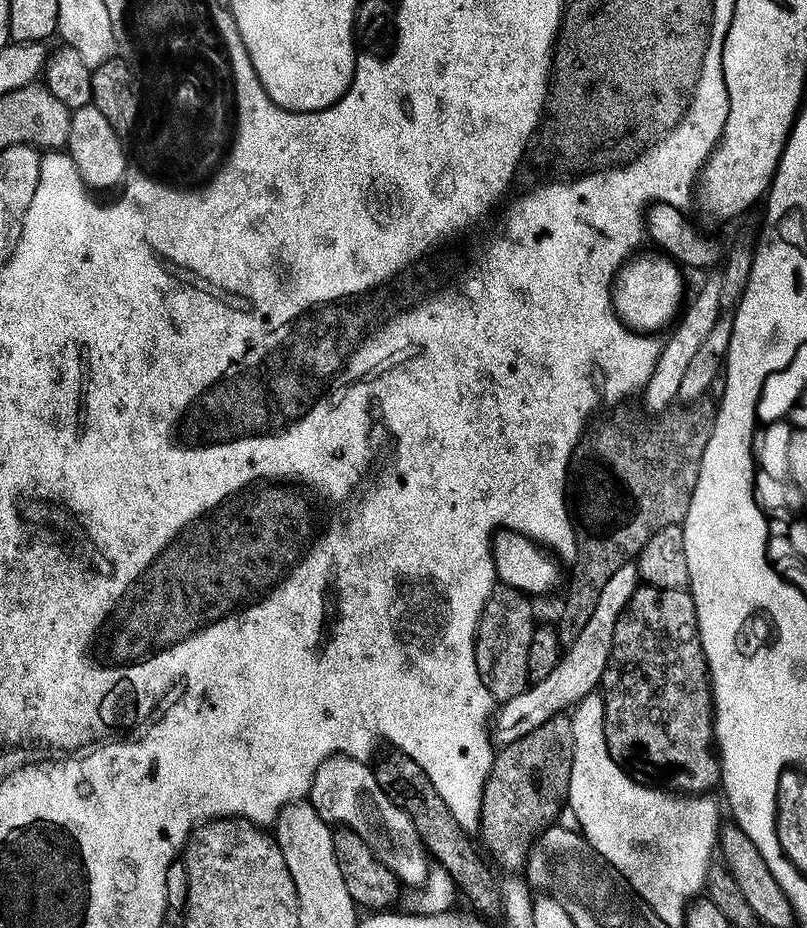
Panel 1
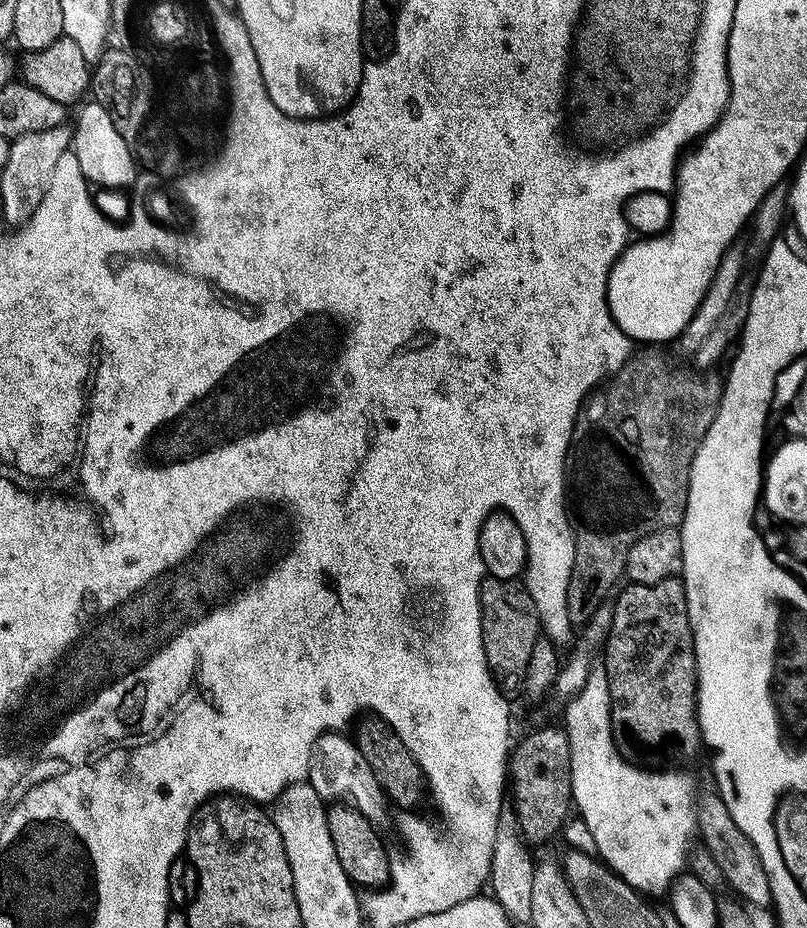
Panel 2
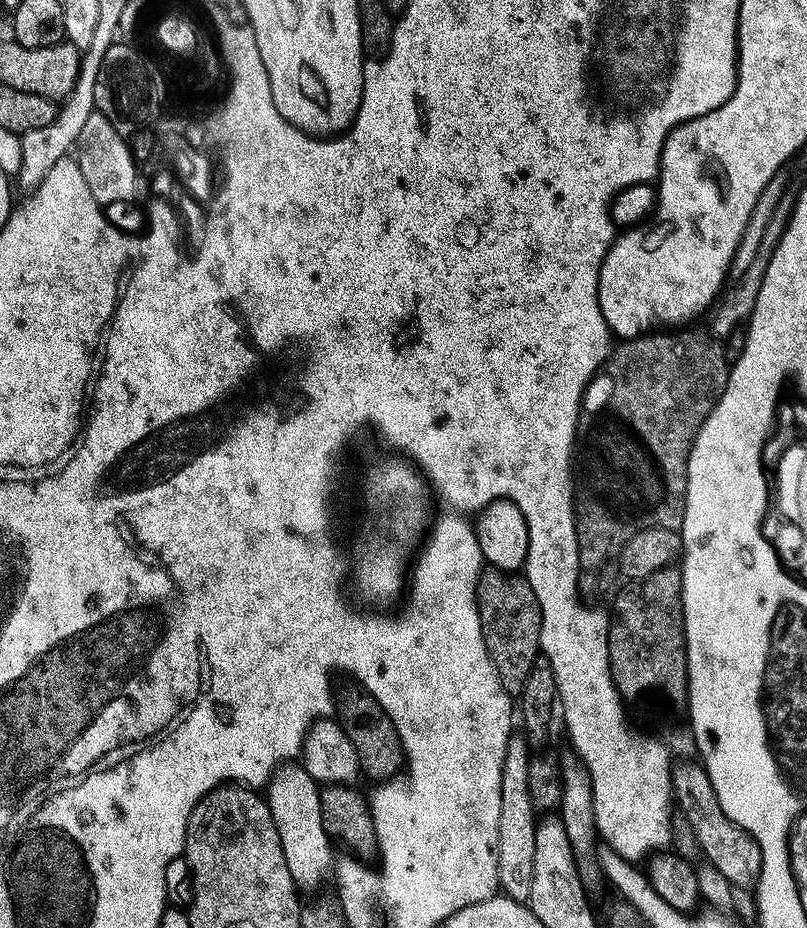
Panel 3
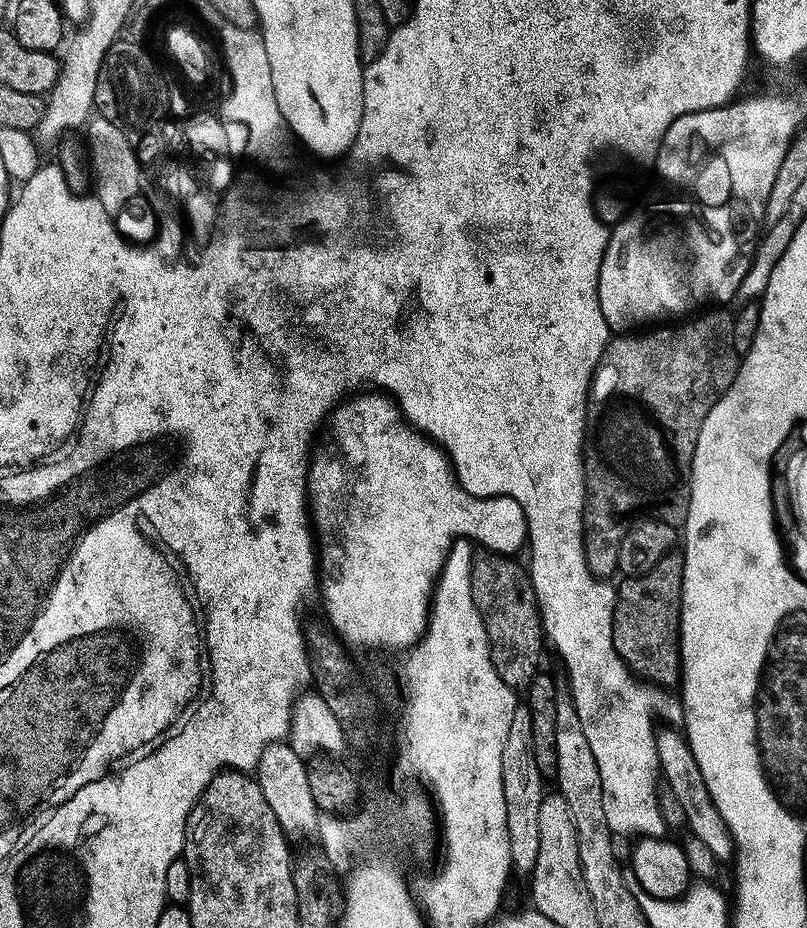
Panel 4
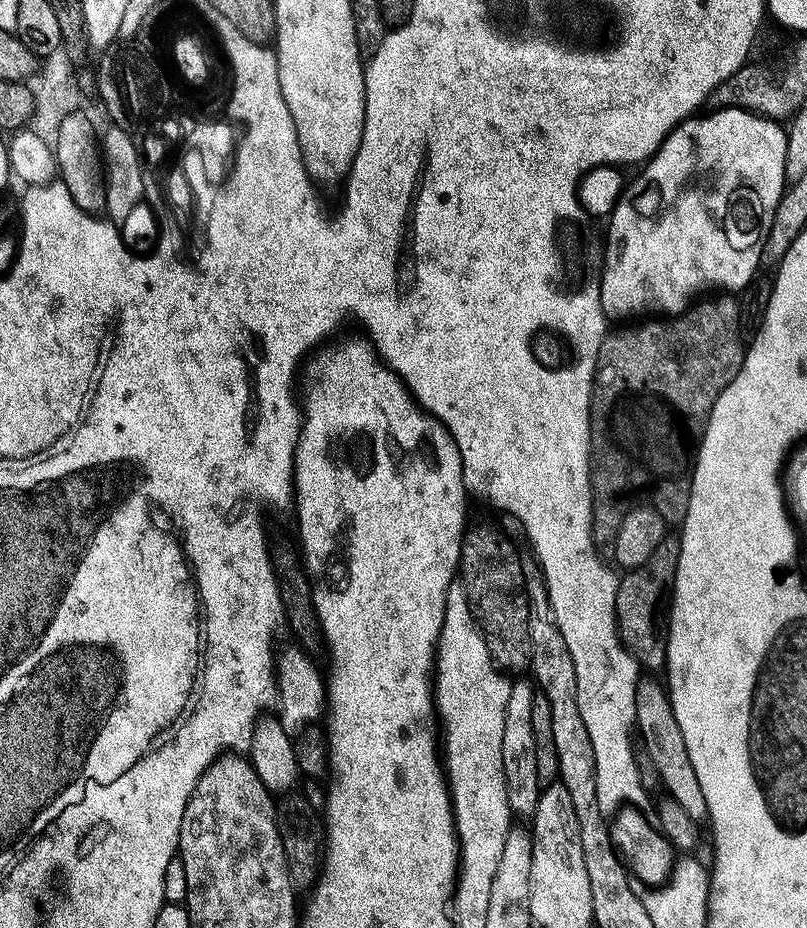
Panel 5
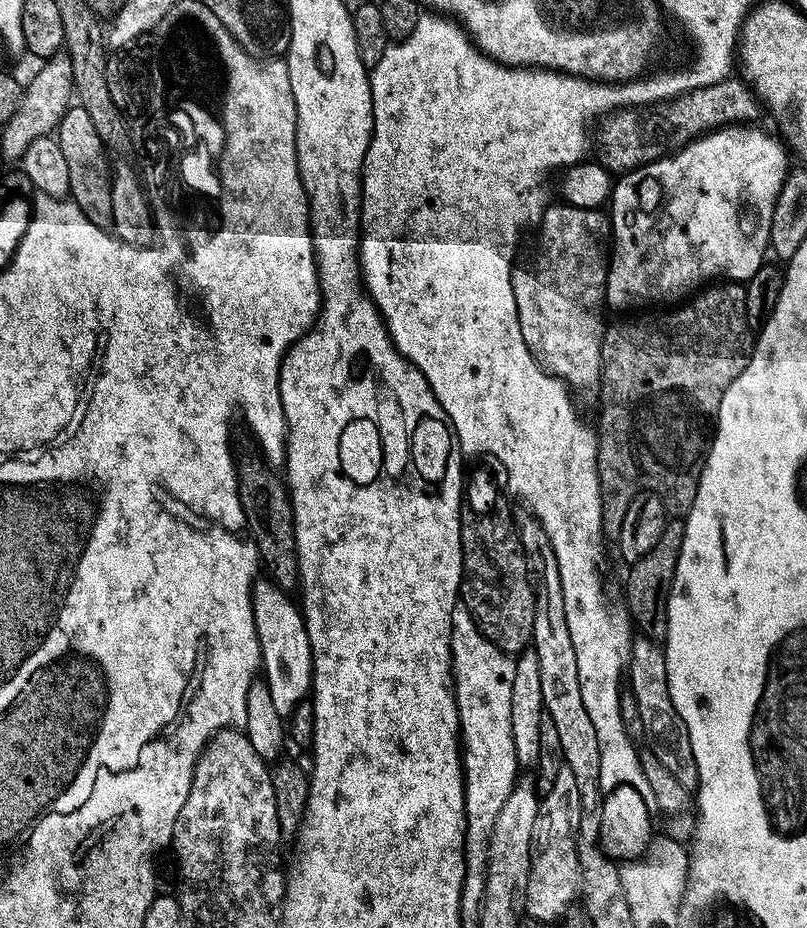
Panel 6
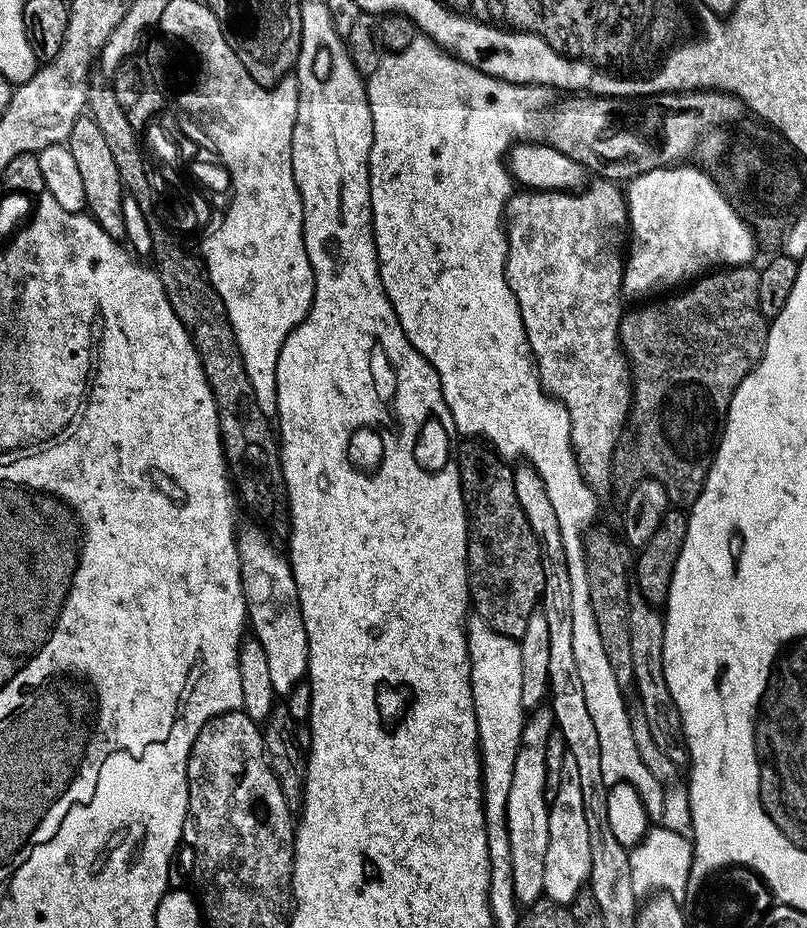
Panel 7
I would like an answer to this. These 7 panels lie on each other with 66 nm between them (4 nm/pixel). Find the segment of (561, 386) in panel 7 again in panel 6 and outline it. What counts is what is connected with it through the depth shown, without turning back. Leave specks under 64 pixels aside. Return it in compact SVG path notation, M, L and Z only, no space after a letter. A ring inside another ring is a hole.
M563 202L555 204L553 203L551 206L545 208L544 217L541 218L538 225L540 237L536 240L536 257L532 260L532 276L524 276L521 280L519 277L516 284L516 305L518 306L518 314L520 315L520 329L524 331L524 341L531 348L533 357L551 375L557 376L558 379L564 381L565 384L571 386L573 389L592 387L592 389L595 389L601 383L604 366L604 332L606 329L606 320L600 317L600 307L604 308L606 304L608 266L610 263L610 256L606 251L606 241L610 236L610 220L603 211L594 208L574 208L572 205Z

